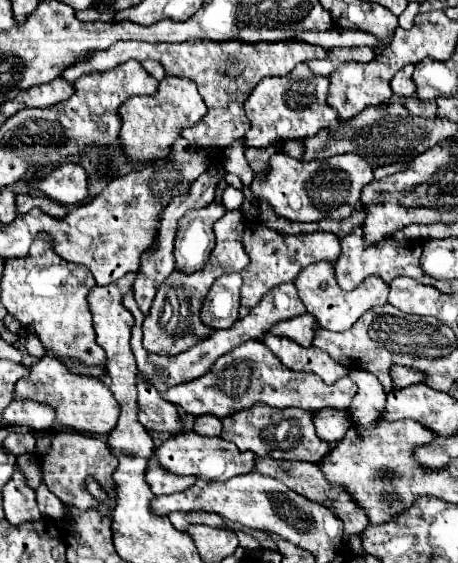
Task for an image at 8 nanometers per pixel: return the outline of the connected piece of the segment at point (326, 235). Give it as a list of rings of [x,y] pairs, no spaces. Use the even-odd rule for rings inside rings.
[[[249,222],[243,232],[243,248],[249,254],[251,262],[241,272],[243,286],[241,286],[241,306],[251,310],[259,300],[275,286],[283,282],[293,282],[295,276],[307,268],[309,264],[317,262],[331,262],[335,264],[339,256],[339,238],[333,232],[313,232],[313,234],[297,234],[297,236],[283,236],[275,230],[265,228],[259,222]]]

